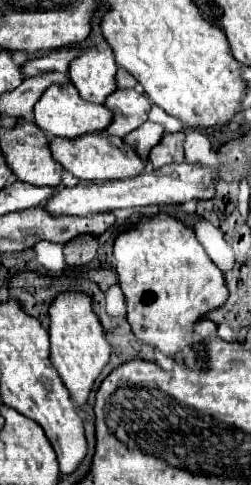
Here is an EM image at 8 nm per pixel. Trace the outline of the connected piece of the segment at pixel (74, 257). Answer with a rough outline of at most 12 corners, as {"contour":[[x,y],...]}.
{"contour":[[80,235],[64,245],[68,267],[88,265],[96,251],[98,239]]}

